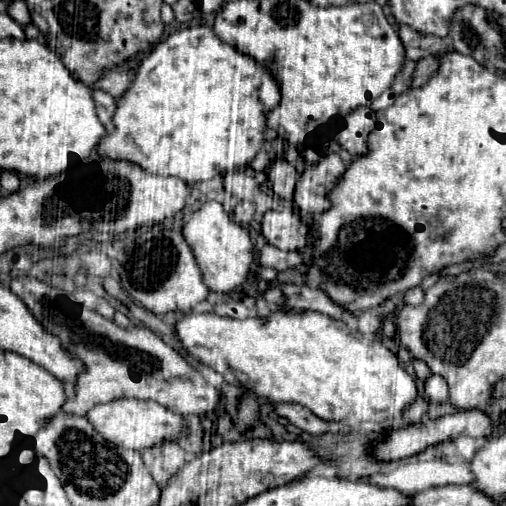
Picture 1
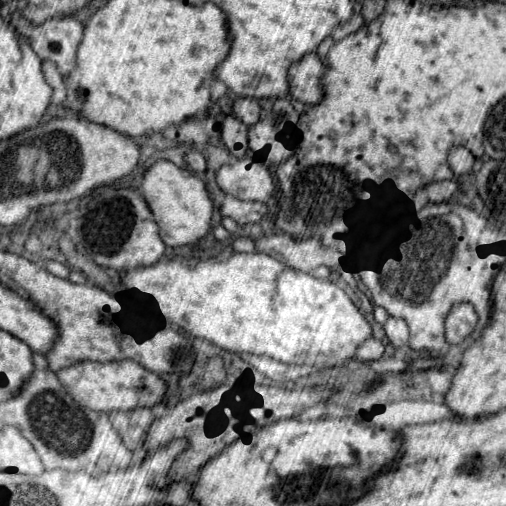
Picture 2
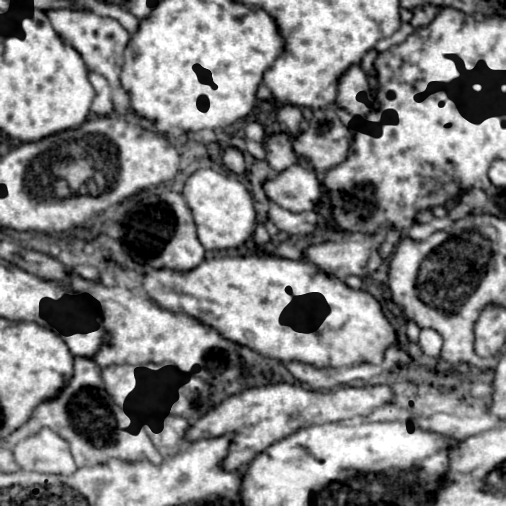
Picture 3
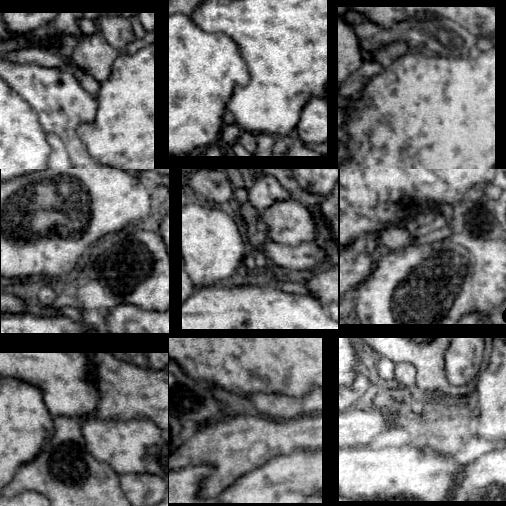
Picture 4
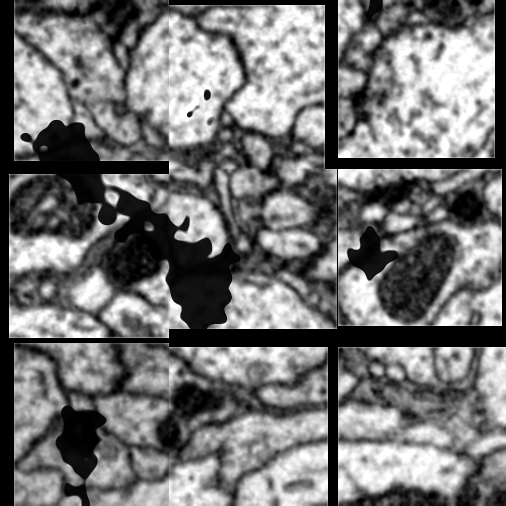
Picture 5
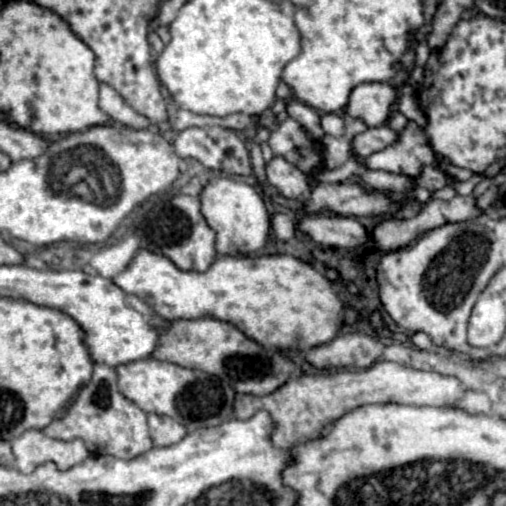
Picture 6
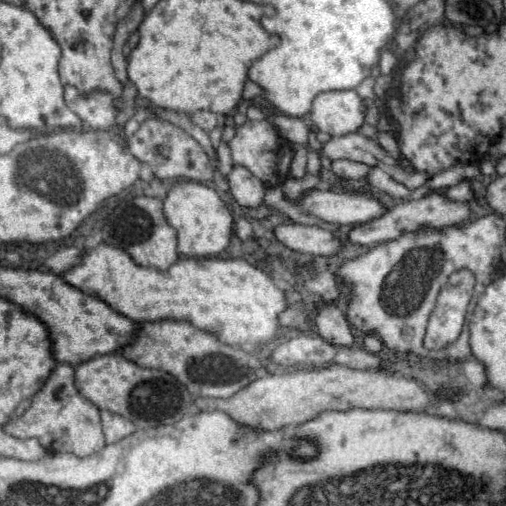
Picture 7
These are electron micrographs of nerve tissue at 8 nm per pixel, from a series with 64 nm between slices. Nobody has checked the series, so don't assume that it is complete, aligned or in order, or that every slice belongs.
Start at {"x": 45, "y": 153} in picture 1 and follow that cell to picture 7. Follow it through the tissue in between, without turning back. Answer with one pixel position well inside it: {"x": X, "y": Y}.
{"x": 11, "y": 68}

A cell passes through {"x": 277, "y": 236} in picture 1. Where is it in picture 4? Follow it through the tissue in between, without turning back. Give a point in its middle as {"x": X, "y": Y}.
{"x": 290, "y": 223}

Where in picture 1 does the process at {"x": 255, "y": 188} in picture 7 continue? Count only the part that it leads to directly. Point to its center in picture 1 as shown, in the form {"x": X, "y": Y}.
{"x": 284, "y": 178}

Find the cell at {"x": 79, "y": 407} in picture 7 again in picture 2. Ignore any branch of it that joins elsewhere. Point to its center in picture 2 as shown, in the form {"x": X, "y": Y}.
{"x": 68, "y": 435}

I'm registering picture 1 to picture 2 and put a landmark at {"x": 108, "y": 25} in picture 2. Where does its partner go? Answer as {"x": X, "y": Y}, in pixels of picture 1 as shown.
{"x": 168, "y": 66}

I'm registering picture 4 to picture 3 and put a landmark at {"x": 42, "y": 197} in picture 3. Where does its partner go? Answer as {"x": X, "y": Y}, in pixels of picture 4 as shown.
{"x": 13, "y": 237}

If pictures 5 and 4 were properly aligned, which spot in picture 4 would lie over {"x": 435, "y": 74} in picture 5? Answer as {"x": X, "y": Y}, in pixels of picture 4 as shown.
{"x": 440, "y": 107}

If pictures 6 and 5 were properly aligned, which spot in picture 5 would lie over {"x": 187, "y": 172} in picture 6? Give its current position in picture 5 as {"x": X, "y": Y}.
{"x": 159, "y": 203}

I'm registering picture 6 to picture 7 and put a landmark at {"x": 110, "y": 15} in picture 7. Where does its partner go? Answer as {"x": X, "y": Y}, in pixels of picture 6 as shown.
{"x": 147, "y": 16}

